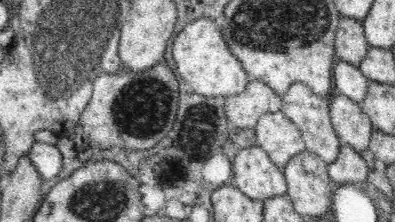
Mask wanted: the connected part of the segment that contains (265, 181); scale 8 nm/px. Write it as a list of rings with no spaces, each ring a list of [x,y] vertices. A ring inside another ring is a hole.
[[[258,144],[240,149],[233,156],[232,171],[234,178],[231,184],[250,199],[263,202],[288,194],[283,170],[270,161]]]

